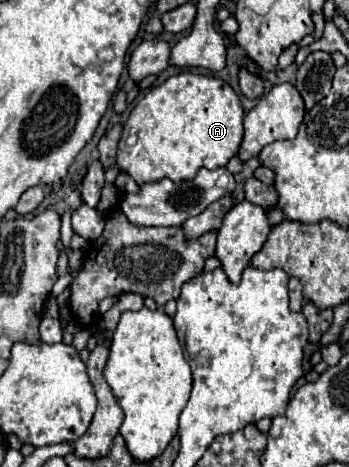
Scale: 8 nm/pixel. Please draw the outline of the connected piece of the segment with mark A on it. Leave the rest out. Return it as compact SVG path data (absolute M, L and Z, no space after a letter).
M189 72L171 76L163 84L149 90L131 110L117 148L117 166L121 172L129 174L139 186L159 182L165 176L173 182L193 180L199 168L225 166L237 154L243 138L243 116L245 110L239 102L239 96L223 80L211 76L195 76Z

